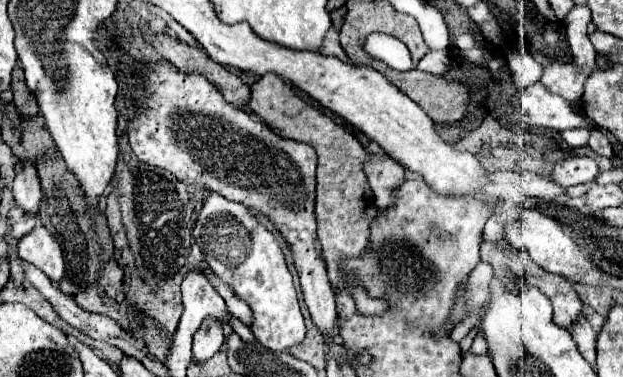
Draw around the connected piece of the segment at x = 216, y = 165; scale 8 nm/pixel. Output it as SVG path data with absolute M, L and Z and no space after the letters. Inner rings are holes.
M129 57L127 63L145 65L141 73L145 77L141 115L133 115L127 123L129 145L139 163L167 169L187 185L201 185L223 195L227 201L243 203L255 213L265 215L285 237L293 253L303 299L313 323L325 337L327 349L343 353L351 361L349 351L333 335L333 325L337 325L335 289L327 279L325 261L315 243L315 149L275 135L263 121L227 103L203 75L185 73L165 61Z

